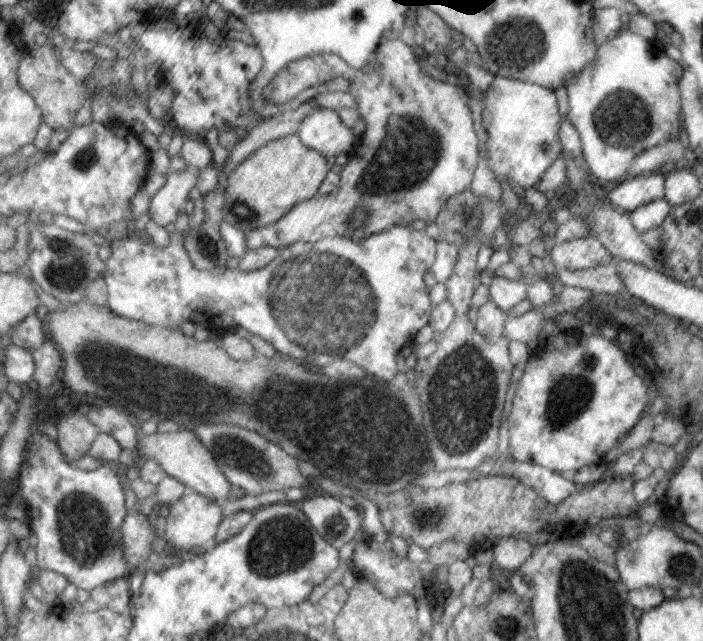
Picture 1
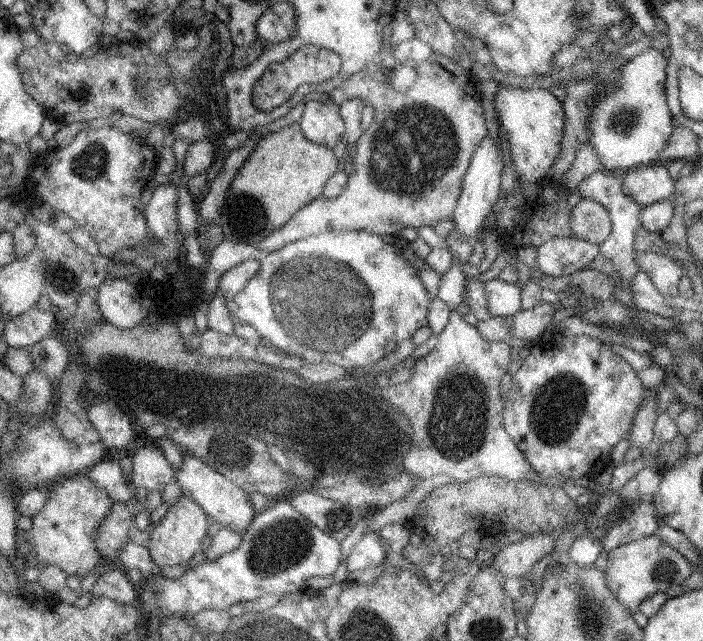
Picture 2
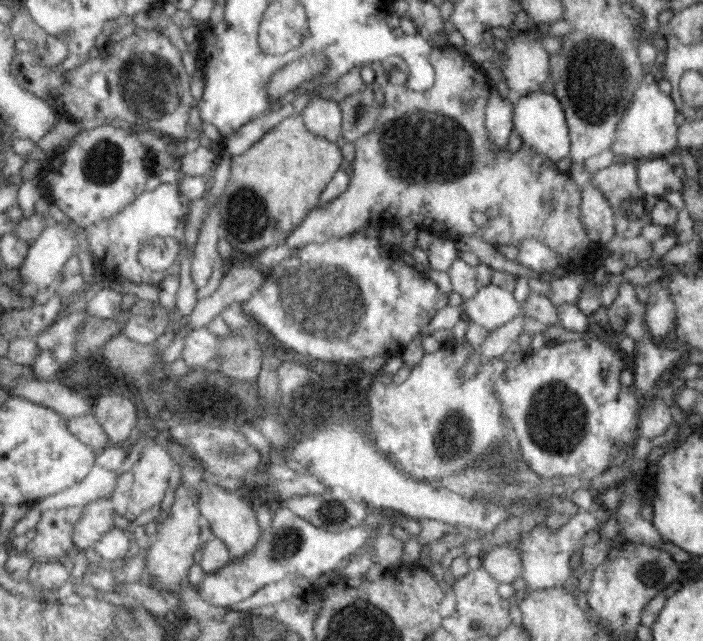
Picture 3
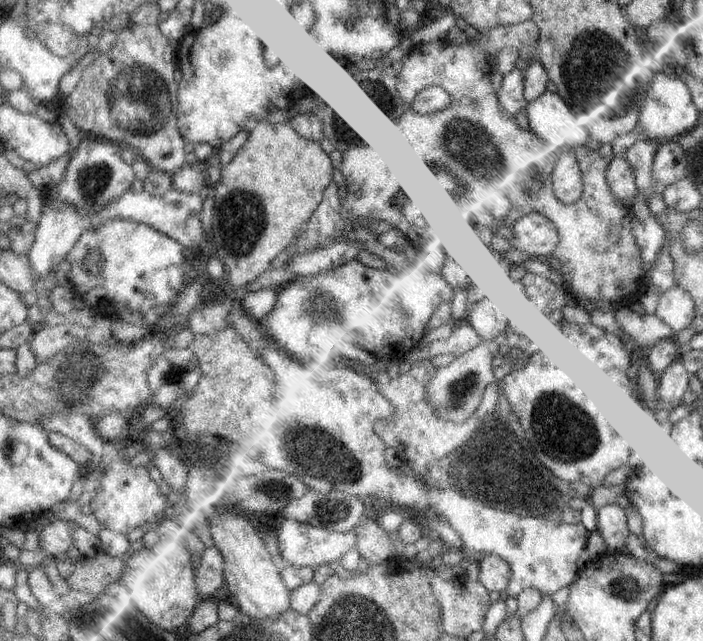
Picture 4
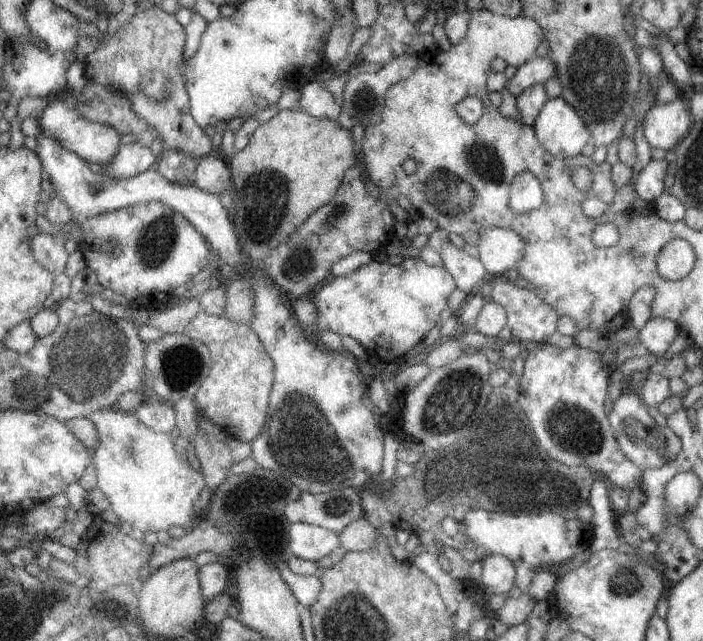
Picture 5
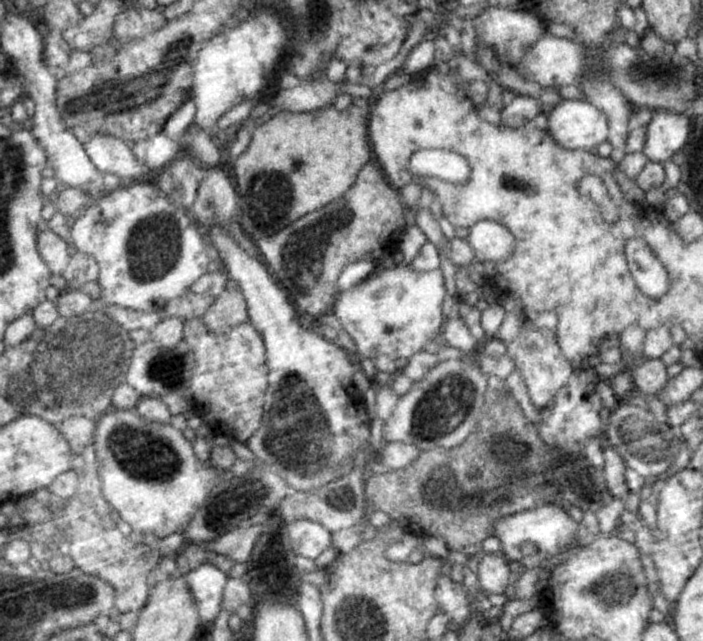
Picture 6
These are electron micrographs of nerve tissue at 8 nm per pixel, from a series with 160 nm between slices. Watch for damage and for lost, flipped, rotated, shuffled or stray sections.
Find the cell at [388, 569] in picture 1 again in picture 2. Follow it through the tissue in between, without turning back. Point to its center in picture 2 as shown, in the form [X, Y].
[367, 552]

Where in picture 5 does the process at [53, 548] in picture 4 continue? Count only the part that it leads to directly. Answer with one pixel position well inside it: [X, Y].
[46, 519]

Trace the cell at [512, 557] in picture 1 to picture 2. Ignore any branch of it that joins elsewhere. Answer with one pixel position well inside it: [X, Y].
[516, 560]

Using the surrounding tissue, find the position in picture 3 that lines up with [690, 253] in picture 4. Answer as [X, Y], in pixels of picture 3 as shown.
[671, 272]

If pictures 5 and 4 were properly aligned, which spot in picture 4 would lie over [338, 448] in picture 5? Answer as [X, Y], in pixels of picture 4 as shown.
[339, 447]

